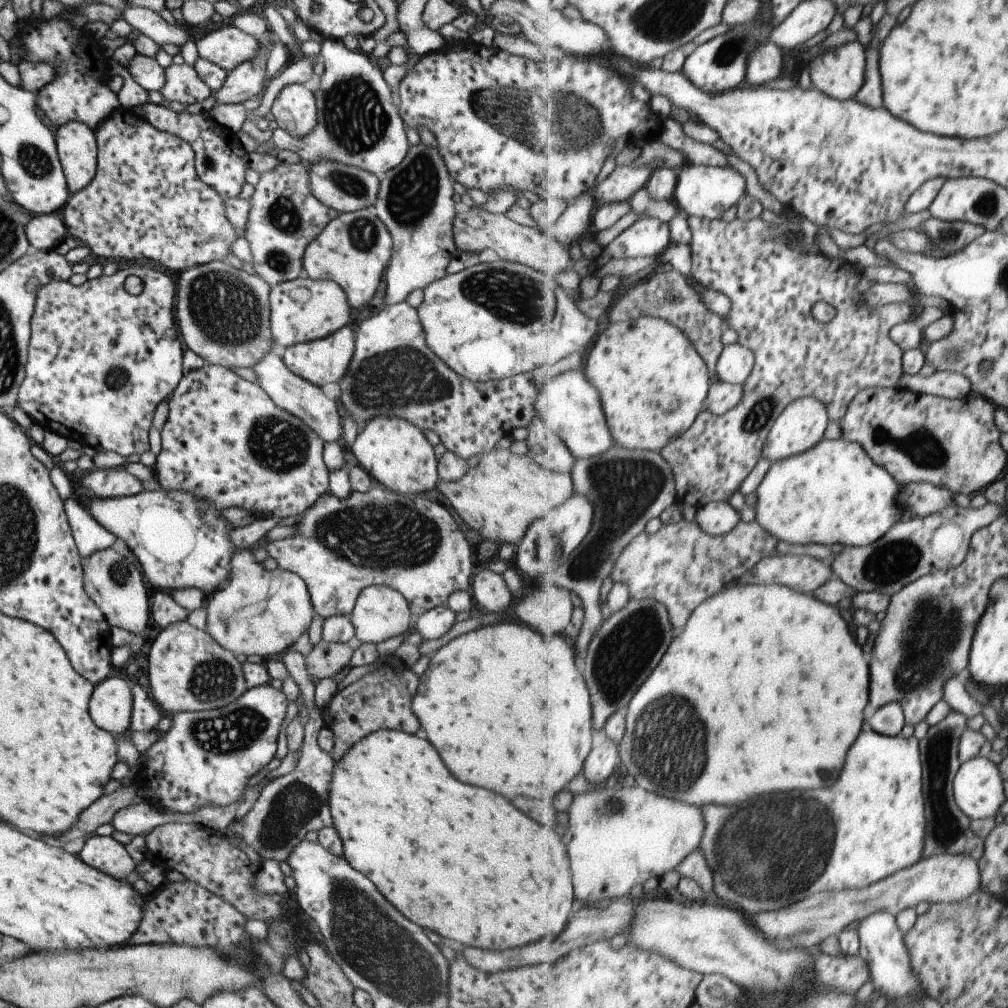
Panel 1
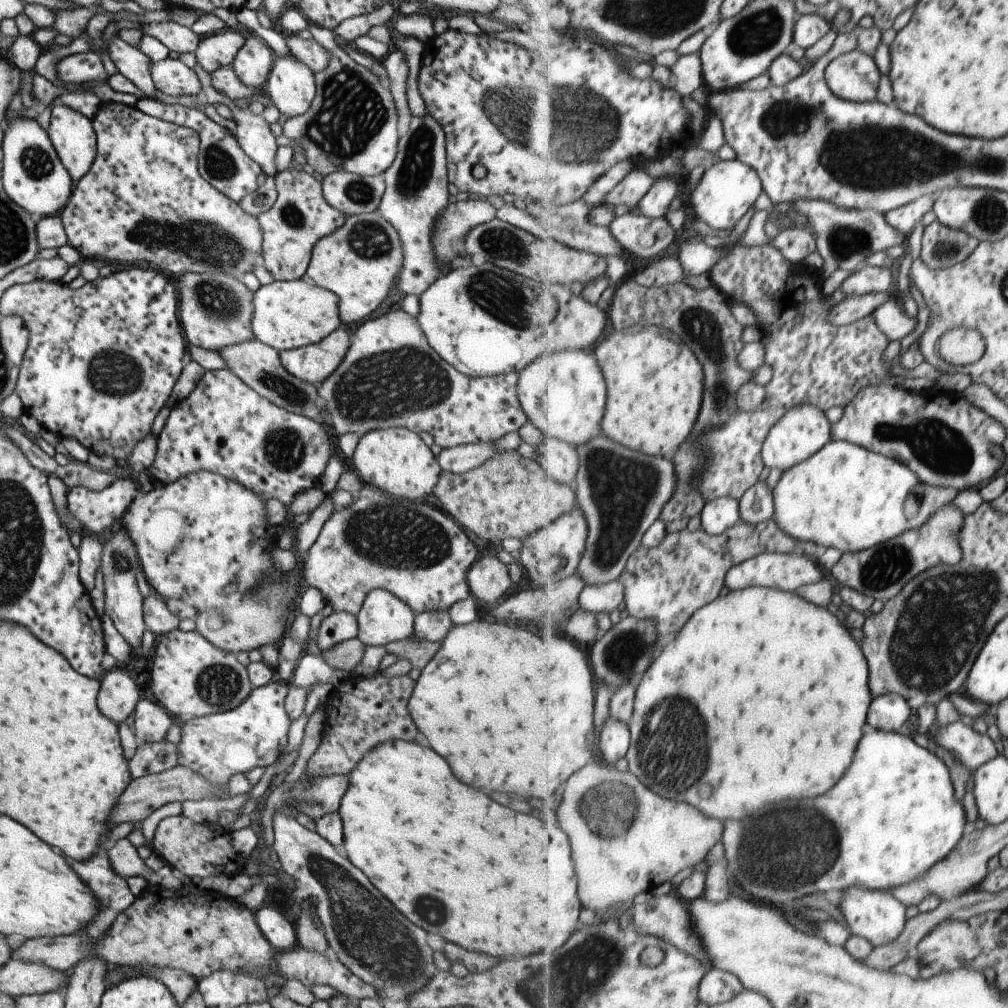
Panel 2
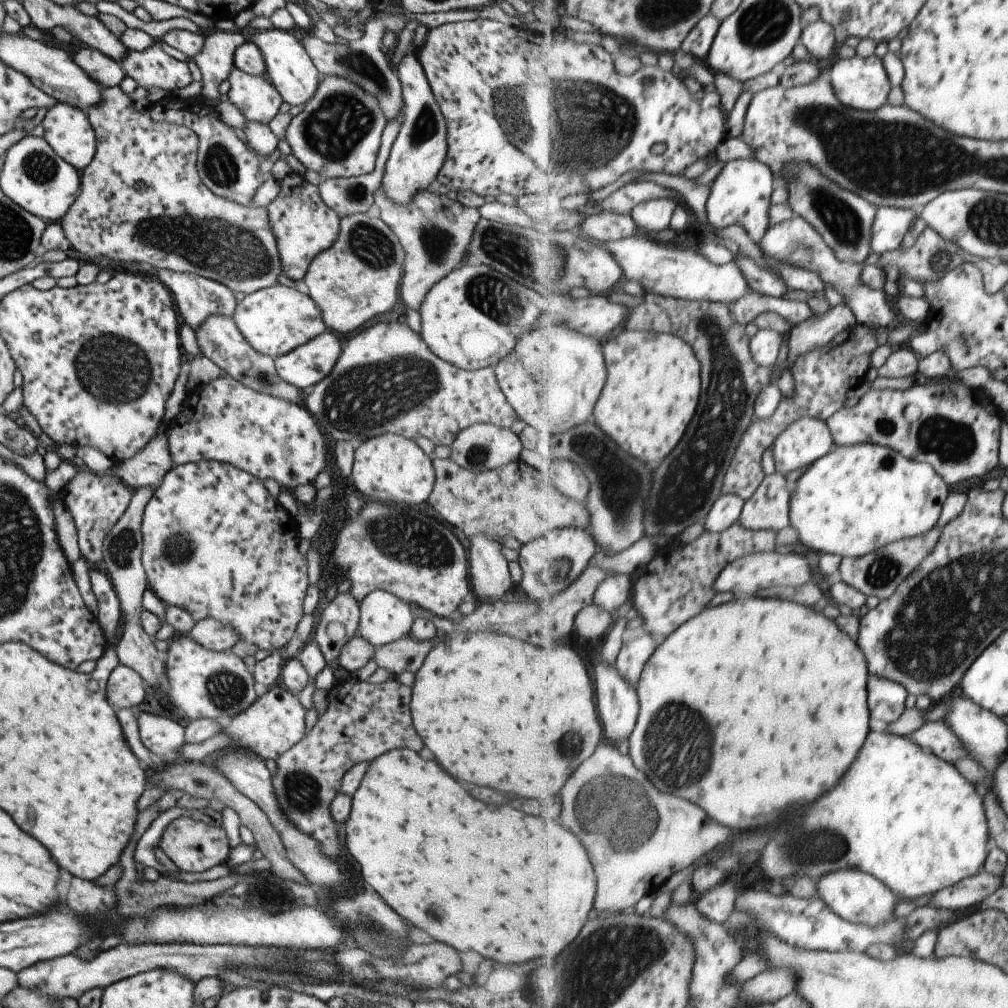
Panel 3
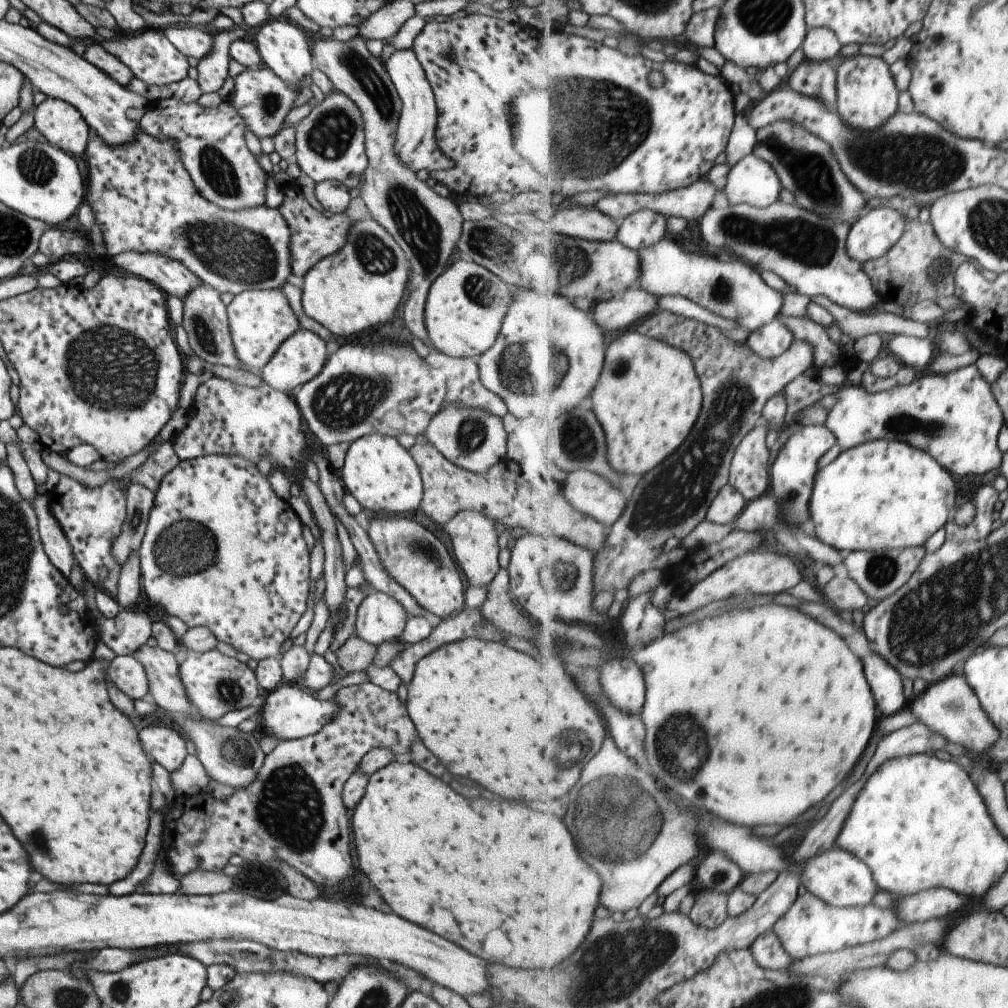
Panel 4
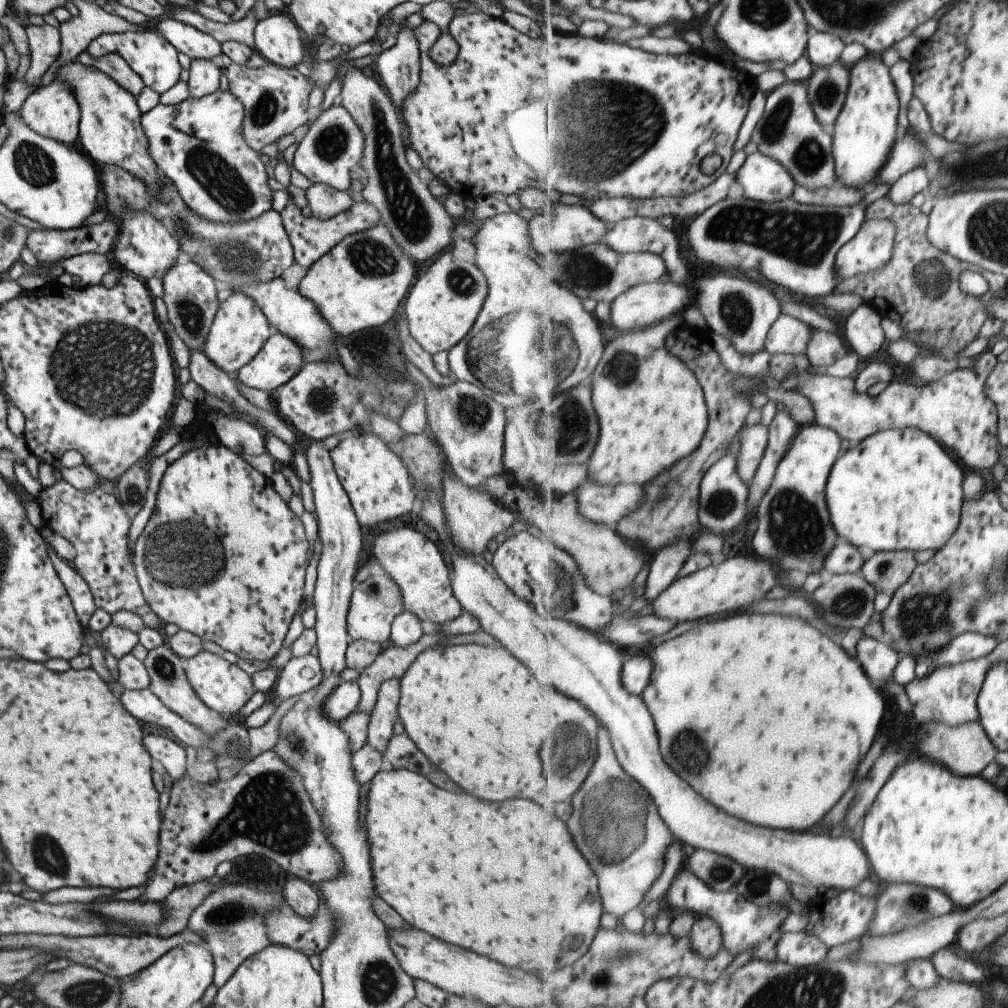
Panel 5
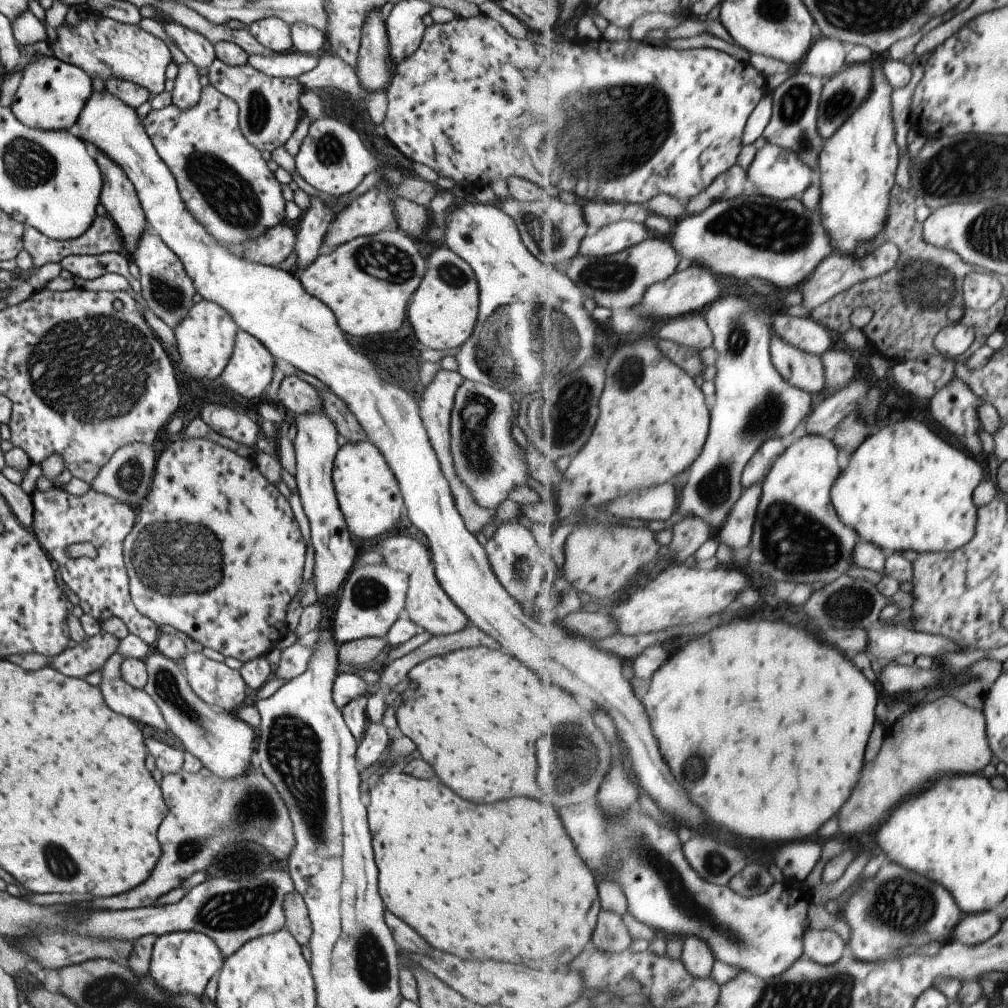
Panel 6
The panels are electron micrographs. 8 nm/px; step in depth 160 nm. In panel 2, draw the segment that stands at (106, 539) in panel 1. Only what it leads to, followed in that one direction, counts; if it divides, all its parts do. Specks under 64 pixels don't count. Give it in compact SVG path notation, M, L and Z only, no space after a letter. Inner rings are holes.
M83 532L78 546L78 577L88 592L93 588L95 568L100 566L102 543L99 536Z

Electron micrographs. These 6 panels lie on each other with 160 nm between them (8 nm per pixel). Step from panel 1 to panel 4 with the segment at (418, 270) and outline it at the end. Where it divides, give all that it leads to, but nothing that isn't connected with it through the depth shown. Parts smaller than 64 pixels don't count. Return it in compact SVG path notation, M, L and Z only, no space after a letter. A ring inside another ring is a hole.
M411 49L400 50L393 52L383 63L390 81L400 98L400 111L394 134L394 144L392 146L395 156L399 159L399 162L402 162L413 172L421 170L421 168L425 168L425 170L428 171L450 169L453 162L440 152L435 140L434 132L437 122L436 104L425 73L419 62L417 62L417 57L413 54Z

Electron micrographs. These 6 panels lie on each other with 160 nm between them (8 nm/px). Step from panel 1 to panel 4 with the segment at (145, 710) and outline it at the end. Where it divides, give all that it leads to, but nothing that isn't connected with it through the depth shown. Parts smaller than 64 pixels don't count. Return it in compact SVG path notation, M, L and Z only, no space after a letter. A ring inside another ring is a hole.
M145 726L138 732L144 754L168 773L176 771L187 756L185 741L172 728Z

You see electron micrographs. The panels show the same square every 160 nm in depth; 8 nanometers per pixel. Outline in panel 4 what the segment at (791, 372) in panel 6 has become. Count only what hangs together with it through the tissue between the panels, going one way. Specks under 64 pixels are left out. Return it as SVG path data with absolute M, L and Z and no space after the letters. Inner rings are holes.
M971 365L944 375L929 374L913 380L907 386L896 386L870 394L859 386L839 390L835 393L835 405L829 410L826 425L835 433L842 451L853 449L875 439L889 439L909 443L915 448L929 450L951 474L962 476L981 476L995 468L1001 468L1004 452L999 449L997 440L1006 418L992 386L981 374L978 366Z

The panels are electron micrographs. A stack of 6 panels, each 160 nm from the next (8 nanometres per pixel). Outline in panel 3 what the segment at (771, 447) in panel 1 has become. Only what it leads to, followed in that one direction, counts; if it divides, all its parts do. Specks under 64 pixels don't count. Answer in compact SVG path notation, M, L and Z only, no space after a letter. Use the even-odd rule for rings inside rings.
M801 417L789 425L772 446L776 470L785 475L803 466L811 466L834 446L834 434L826 421Z

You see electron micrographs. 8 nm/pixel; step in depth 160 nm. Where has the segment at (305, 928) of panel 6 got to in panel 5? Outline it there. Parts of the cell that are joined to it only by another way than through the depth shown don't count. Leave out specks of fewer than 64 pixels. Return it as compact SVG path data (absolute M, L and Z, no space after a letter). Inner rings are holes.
M297 877L286 880L282 894L284 902L301 918L311 918L320 904L319 896L313 887Z

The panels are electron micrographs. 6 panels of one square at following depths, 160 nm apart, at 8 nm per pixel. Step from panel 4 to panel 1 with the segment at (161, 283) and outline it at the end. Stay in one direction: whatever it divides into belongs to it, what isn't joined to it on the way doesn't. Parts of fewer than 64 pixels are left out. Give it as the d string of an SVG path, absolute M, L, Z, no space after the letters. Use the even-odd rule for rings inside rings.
M225 260L182 270L177 280L174 316L182 344L206 363L225 368L252 368L273 348L268 292L270 286Z

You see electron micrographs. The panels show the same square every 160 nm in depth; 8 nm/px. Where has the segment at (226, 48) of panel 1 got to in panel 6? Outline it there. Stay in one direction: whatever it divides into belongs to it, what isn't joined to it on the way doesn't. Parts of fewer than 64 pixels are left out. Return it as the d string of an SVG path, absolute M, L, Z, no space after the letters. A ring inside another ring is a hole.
M189 61L184 64L177 65L178 73L173 79L173 90L170 92L172 102L181 110L185 110L195 106L199 100L200 90L202 89L199 83L199 73L197 67Z

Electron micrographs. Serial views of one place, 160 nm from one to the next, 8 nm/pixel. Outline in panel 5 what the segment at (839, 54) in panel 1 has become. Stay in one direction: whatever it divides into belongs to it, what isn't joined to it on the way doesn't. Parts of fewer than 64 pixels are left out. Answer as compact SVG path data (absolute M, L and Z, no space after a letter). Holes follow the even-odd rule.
M869 54L851 66L847 100L835 122L834 132L834 157L841 184L858 186L865 191L877 185L878 174L889 161L898 138L899 112L898 87L890 67L879 55Z

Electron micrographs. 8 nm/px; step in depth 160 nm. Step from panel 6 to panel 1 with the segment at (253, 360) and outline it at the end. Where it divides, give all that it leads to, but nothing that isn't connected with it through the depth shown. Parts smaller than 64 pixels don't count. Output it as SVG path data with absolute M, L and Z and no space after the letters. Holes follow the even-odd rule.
M345 325L326 337L286 346L281 358L287 370L290 370L295 376L321 387L328 382L331 384L338 382L344 375L351 360L353 349L354 339L351 330Z

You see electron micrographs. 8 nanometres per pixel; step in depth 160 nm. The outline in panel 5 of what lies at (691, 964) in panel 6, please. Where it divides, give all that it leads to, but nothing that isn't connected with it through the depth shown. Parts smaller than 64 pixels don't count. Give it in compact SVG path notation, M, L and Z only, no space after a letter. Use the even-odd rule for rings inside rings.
M712 916L697 918L689 934L692 947L705 958L715 956L724 946L720 924Z

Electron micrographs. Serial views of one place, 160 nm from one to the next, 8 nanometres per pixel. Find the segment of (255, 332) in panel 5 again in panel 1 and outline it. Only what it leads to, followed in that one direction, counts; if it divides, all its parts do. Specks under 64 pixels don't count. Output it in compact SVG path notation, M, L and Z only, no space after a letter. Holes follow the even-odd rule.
M294 278L270 287L268 292L270 333L273 344L291 346L333 334L349 320L350 306L344 290L332 280Z

